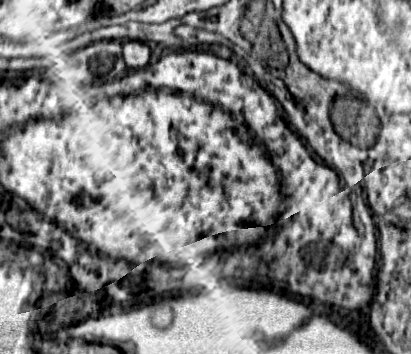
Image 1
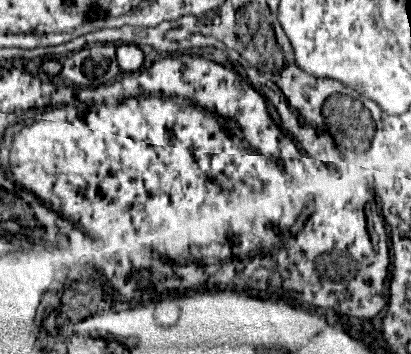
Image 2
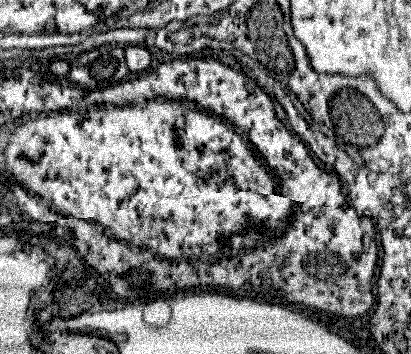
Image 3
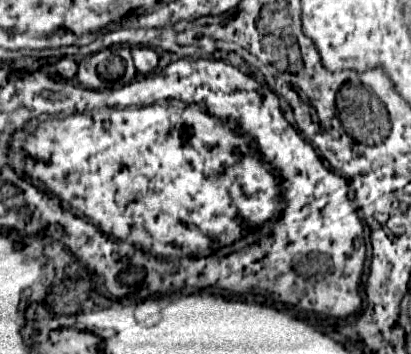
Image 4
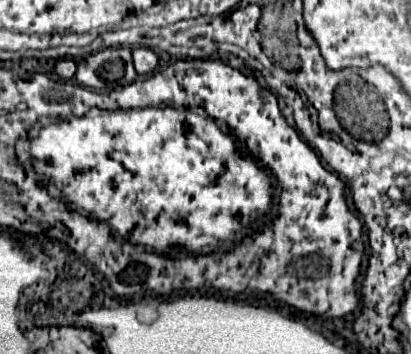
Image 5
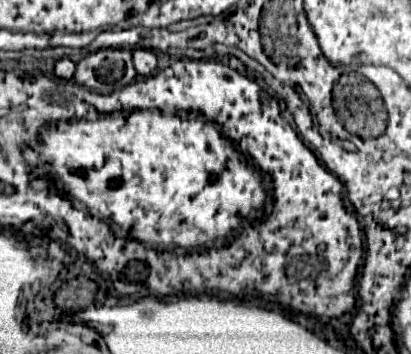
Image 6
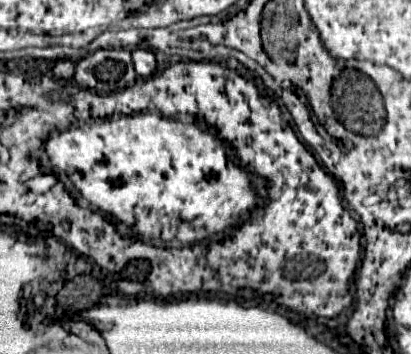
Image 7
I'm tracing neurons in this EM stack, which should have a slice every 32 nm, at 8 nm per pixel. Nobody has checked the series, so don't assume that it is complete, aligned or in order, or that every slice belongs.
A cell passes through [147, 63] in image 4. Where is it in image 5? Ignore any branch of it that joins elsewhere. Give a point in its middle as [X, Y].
[146, 60]

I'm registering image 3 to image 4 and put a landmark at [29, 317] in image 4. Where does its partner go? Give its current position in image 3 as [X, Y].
[38, 317]

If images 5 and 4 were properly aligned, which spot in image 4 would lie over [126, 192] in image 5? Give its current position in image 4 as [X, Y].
[126, 192]

